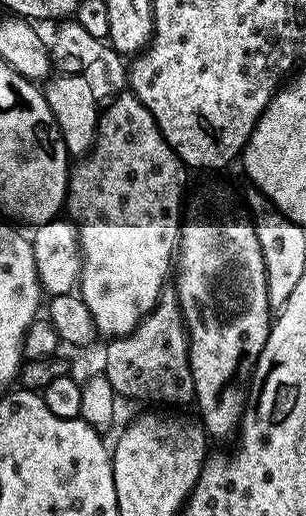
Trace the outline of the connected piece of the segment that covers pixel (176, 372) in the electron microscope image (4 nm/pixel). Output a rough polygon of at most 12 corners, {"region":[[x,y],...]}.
{"region":[[173,290],[109,340],[106,380],[142,403],[195,402]]}

